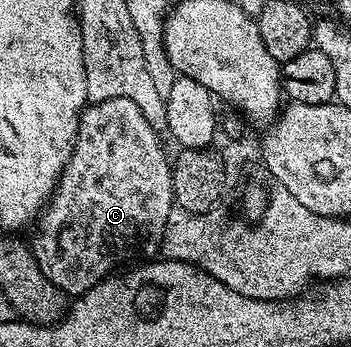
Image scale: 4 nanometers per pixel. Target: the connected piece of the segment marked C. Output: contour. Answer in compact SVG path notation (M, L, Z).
M109 98L96 104L88 103L83 109L83 114L79 119L79 137L75 140L75 149L71 155L71 160L67 163L67 168L63 171L63 176L59 179L59 185L55 188L55 193L51 196L51 201L43 209L34 225L35 237L29 240L29 247L32 256L35 257L37 266L57 286L62 292L67 293L68 297L78 298L84 296L93 286L97 286L101 281L106 280L108 276L116 271L118 264L123 264L126 260L135 260L131 262L147 262L160 255L163 235L166 232L166 224L171 221L173 213L173 201L175 191L171 189L171 174L173 171L172 161L167 160L167 152L163 149L163 144L159 141L159 136L155 133L152 117L137 106L129 98Z

